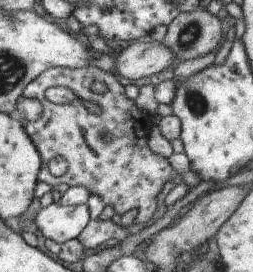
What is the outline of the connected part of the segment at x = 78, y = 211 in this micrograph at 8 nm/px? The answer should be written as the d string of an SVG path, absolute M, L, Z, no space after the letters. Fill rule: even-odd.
M52 203L39 210L35 225L45 238L61 244L77 238L89 220L85 204L61 206Z

